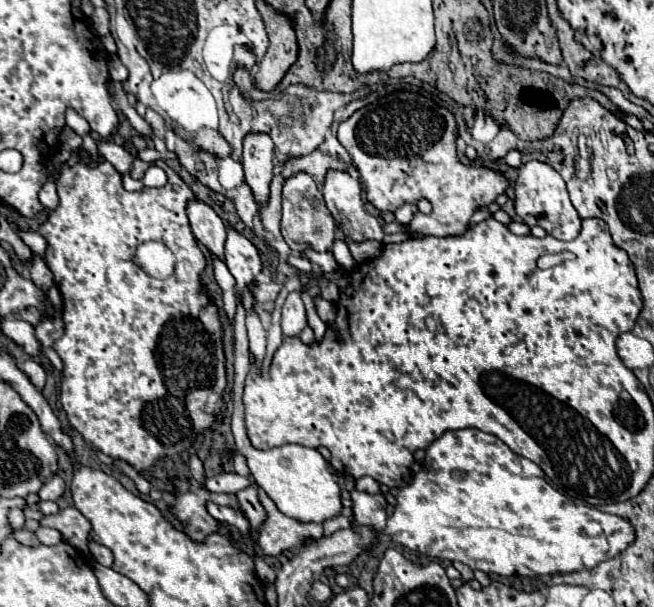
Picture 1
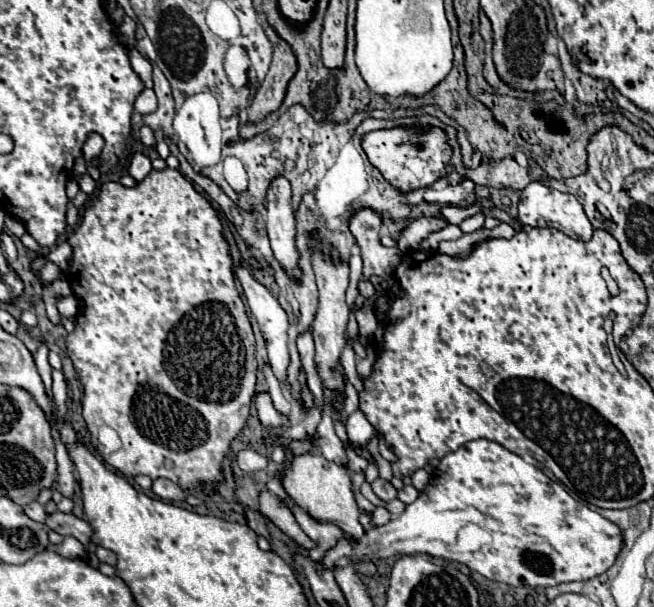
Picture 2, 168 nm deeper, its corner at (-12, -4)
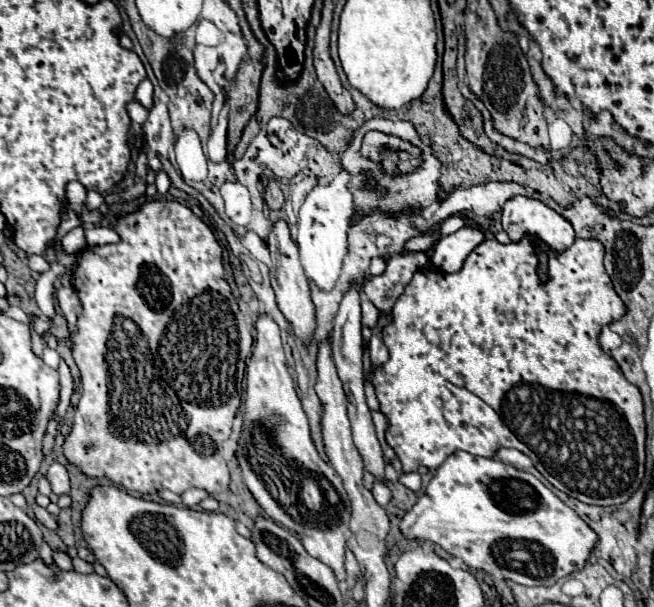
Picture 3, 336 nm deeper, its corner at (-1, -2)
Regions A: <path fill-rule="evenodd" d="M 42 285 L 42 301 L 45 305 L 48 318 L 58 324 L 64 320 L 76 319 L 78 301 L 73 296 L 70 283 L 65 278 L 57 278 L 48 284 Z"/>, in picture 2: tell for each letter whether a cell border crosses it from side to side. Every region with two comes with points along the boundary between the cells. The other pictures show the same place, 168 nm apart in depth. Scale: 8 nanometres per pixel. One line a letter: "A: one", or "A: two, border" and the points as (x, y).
A: two, border (72, 295), (60, 296), (55, 301), (57, 313), (63, 320)

